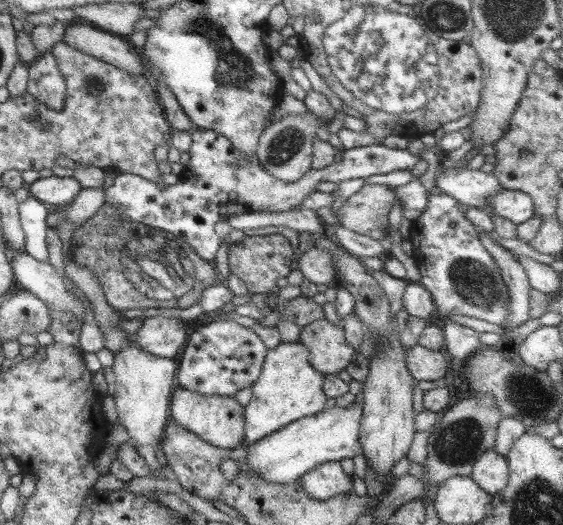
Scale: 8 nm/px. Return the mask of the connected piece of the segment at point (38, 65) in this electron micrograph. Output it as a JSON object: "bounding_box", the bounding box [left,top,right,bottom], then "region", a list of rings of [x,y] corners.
{"bounding_box":[26,53,68,111],"region":[[[52,53],[38,56],[29,64],[29,80],[26,94],[34,96],[49,111],[60,111],[65,106],[68,84]]]}

